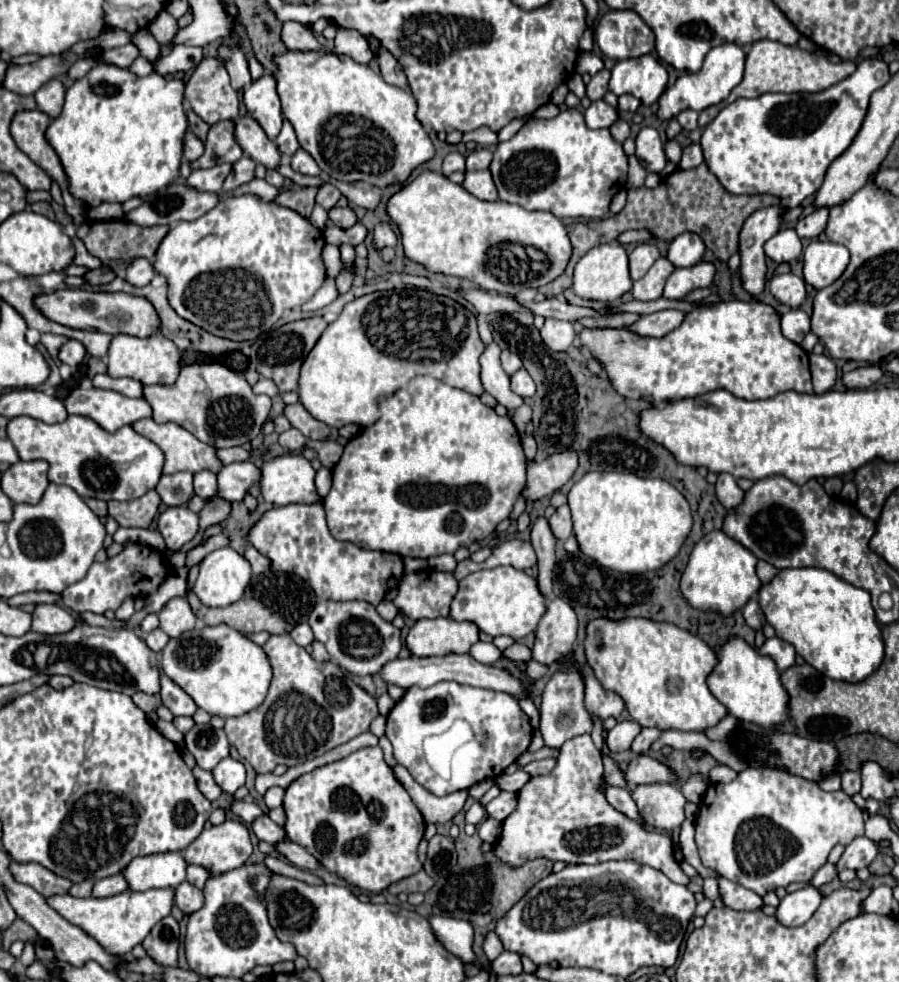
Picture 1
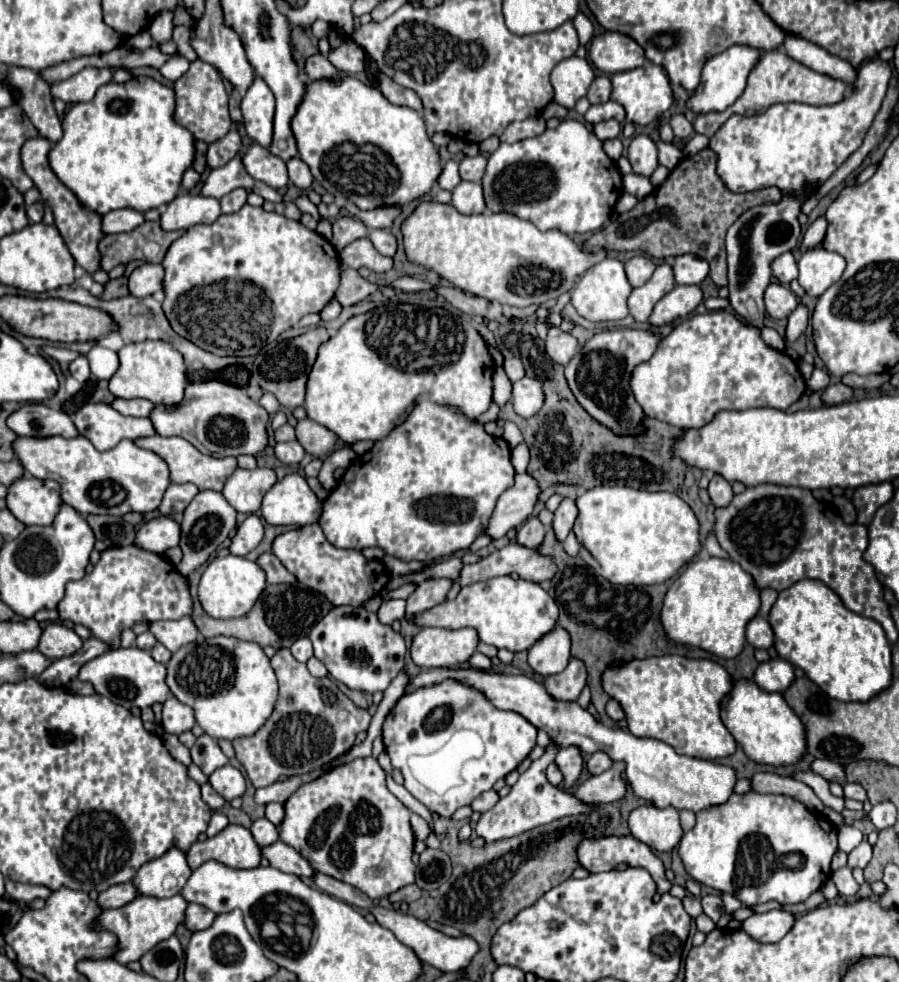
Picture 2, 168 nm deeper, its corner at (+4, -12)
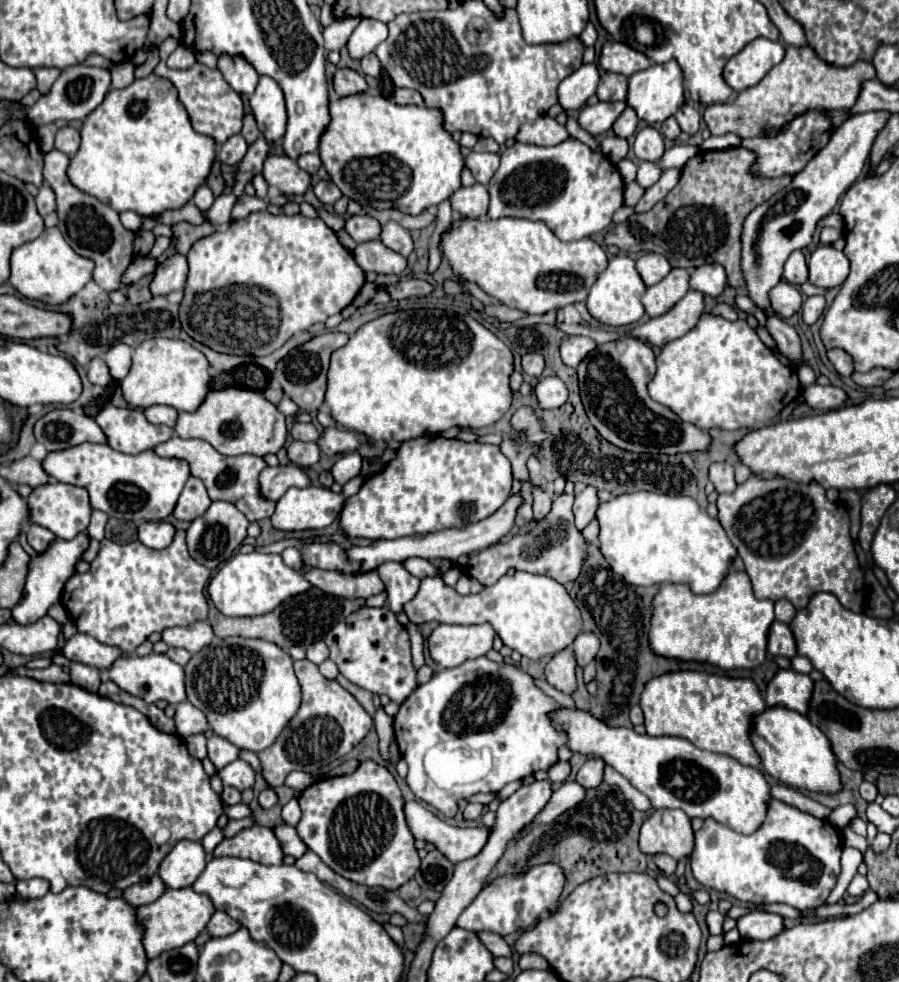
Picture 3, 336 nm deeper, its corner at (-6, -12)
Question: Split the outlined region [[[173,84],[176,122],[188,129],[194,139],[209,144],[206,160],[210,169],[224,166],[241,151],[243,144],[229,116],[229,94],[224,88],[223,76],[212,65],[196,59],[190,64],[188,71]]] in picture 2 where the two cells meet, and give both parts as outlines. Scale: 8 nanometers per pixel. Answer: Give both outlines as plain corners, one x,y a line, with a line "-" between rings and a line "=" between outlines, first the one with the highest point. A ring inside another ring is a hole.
196,59
190,64
188,71
173,84
176,102
174,118
180,126
193,134
194,139
213,144
224,138
234,127
229,116
229,94
224,88
223,76
212,65
=
236,126
232,127
228,134
213,144
209,144
206,154
207,166
210,169
224,166
229,160
232,160
236,153
242,149
242,140

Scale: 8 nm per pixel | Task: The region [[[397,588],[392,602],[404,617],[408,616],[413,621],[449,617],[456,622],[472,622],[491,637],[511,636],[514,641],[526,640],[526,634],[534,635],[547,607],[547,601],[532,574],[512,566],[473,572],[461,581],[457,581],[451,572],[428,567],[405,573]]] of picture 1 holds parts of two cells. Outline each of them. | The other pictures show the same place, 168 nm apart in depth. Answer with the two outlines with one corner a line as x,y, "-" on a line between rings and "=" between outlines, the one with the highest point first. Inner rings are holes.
498,566
473,572
459,581
459,590
451,602
449,618
456,622
472,622
491,637
505,635
511,636
514,641
524,641
526,634
534,635
546,607
547,601
530,572
512,566
=
428,567
418,572
405,573
397,587
396,598
392,600
399,613
413,621
449,617
451,602
459,590
459,581
451,572
438,571

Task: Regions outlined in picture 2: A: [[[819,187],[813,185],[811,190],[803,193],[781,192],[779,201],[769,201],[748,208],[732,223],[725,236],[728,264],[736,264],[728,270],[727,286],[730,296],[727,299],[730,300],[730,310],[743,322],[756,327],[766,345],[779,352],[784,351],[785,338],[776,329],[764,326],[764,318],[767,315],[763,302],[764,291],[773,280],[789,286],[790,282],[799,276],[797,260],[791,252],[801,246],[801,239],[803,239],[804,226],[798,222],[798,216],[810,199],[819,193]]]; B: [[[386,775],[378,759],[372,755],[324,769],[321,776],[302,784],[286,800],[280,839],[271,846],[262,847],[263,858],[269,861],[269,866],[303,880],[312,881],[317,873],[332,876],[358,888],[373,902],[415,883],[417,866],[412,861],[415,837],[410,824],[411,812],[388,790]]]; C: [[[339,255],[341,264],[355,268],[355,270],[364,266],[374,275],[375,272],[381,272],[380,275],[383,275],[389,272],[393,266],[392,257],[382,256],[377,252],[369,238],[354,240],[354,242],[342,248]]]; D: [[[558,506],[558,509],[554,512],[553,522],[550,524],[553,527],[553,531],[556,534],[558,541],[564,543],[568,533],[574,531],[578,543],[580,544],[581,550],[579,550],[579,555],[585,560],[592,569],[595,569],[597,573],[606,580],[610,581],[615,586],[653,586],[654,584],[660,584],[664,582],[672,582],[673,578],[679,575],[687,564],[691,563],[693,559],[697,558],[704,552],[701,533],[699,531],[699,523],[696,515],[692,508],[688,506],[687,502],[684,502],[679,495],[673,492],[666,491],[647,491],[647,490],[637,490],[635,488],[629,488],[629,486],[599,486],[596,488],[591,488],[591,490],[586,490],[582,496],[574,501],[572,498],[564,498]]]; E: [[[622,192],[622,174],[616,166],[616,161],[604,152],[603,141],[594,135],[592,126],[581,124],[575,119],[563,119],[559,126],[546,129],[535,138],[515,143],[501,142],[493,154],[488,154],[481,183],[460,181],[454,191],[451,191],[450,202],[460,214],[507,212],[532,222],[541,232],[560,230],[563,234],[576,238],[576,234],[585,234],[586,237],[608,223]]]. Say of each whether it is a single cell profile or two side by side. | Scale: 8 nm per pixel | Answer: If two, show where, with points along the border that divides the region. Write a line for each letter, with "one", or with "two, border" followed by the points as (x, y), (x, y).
A: two, border (790, 252), (784, 251), (771, 263), (770, 269), (774, 279)
B: two, border (279, 841), (281, 840), (291, 845), (311, 865), (316, 873)
C: one
D: two, border (575, 501), (578, 512), (573, 523), (573, 530)
E: two, border (481, 183), (482, 195), (488, 211)

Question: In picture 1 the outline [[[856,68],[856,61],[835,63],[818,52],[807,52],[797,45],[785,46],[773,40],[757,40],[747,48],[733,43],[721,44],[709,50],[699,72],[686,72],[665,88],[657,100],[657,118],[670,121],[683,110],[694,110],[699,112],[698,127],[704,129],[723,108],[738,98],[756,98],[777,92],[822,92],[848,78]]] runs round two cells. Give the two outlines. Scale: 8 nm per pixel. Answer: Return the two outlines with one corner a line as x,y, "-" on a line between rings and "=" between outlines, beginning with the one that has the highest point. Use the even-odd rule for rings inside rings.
757,40
745,51
744,74
740,84
731,90
729,96
705,110
699,112
697,120
698,127
704,129
708,123
712,122
716,115
738,98
756,98
766,93
806,93
822,92
848,78
857,68
856,61
832,62
826,55
818,52
807,52
797,45
785,46
781,42
773,40
=
733,43
721,44
721,46
710,49
699,72
686,72
672,86
665,88
660,99
657,100
657,118
662,121
670,121
683,110
701,112
726,99
731,90
740,84
743,78
745,51
746,48

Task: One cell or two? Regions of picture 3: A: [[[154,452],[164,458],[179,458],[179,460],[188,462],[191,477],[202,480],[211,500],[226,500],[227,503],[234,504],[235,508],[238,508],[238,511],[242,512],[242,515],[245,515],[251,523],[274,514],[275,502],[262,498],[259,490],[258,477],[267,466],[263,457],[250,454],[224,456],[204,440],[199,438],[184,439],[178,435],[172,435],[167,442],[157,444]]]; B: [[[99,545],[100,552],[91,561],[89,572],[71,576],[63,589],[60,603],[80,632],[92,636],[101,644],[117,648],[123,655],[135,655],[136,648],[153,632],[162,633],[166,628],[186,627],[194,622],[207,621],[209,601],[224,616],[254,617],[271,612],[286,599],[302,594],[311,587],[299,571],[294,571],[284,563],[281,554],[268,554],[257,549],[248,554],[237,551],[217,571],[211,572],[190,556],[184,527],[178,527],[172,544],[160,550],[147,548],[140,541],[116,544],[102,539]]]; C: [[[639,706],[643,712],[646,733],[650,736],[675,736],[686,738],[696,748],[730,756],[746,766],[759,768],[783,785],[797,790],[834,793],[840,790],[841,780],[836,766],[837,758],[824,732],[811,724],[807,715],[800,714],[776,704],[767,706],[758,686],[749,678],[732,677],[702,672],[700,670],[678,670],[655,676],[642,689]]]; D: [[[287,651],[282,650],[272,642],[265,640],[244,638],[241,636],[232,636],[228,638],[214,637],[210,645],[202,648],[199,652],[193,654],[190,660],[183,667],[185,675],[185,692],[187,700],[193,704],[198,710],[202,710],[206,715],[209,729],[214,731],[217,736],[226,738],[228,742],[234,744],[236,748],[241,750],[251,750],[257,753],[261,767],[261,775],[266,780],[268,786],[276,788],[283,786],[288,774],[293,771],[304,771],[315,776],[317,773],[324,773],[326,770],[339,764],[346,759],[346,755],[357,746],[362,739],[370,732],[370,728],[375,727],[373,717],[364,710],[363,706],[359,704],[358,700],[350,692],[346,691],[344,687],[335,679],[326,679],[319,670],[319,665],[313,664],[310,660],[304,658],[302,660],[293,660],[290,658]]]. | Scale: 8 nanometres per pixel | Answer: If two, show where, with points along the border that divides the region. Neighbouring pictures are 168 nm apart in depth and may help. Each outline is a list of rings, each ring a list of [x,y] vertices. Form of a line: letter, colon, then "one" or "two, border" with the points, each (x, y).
A: one
B: two, border (212, 572), (205, 587), (208, 601)
C: two, border (766, 706), (753, 717), (749, 732), (749, 740), (760, 758), (761, 768)
D: two, border (293, 660), (300, 703), (275, 740), (257, 753)

